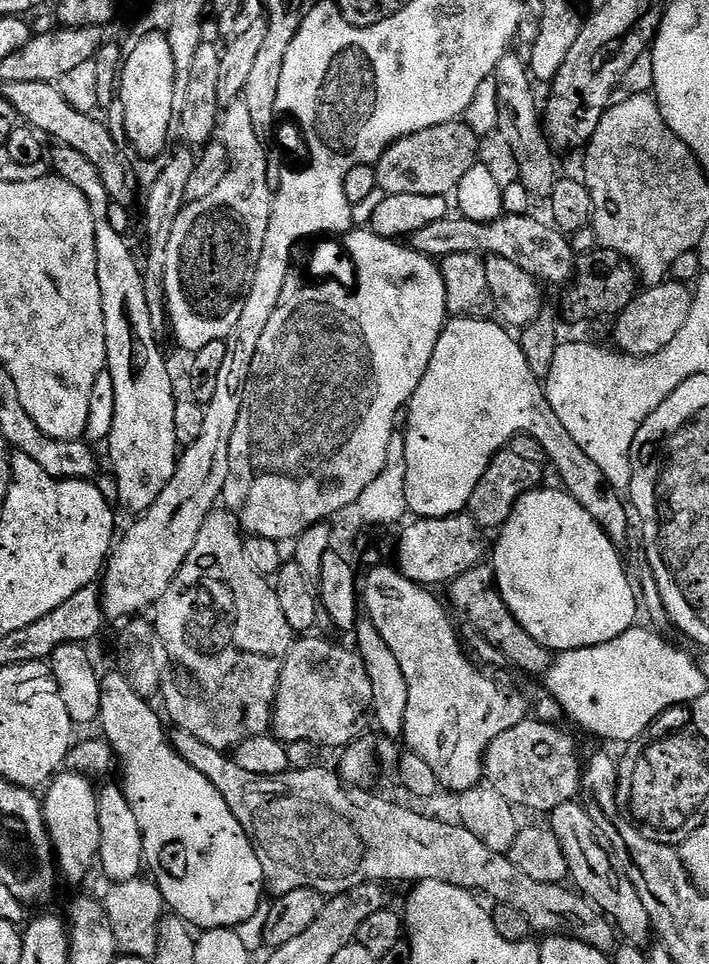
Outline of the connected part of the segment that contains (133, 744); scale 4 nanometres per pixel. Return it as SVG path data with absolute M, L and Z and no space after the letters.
M67 644L60 646L50 657L50 667L52 676L58 682L59 693L62 694L62 702L65 703L67 713L73 725L86 726L97 720L100 714L100 728L103 739L112 745L115 755L124 759L124 780L122 779L122 787L126 794L126 802L130 802L130 810L134 810L134 818L138 818L138 830L142 830L142 838L144 839L144 858L147 867L152 868L151 875L154 882L160 887L160 893L164 895L164 903L175 915L185 920L193 929L207 930L210 928L230 928L235 929L236 924L244 924L256 911L260 908L260 899L266 896L266 885L264 882L264 871L262 870L262 862L258 862L258 854L254 850L254 846L250 842L250 838L246 834L246 830L242 830L242 826L238 822L238 818L234 818L234 814L230 814L230 806L226 806L226 798L222 798L222 794L218 794L218 790L214 790L214 782L210 782L210 778L202 778L202 774L198 774L198 770L194 770L194 766L190 766L190 762L186 762L172 747L169 733L164 732L165 721L162 719L161 713L151 708L149 701L145 697L138 695L134 688L130 686L130 682L119 670L112 670L104 676L101 682L94 668L94 664L88 654L89 649L85 645Z

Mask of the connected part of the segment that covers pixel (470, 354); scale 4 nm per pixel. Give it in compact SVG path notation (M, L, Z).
M452 318L447 321L442 330L442 334L438 338L438 346L434 346L434 358L430 358L430 366L426 366L426 374L422 374L422 382L418 382L418 390L414 390L411 400L406 405L406 417L408 416L408 429L402 432L404 438L404 457L406 458L406 488L408 498L408 511L413 517L421 520L429 520L430 518L446 518L463 513L468 507L470 498L474 494L474 490L478 486L478 482L482 482L482 474L486 474L486 466L490 466L490 462L499 453L505 451L511 445L515 436L531 434L535 440L542 442L542 453L545 457L552 459L554 467L560 471L560 476L564 479L563 487L569 496L575 498L578 503L583 506L590 514L590 518L594 518L594 522L598 522L603 528L605 534L614 542L621 542L628 536L628 512L630 516L630 508L622 497L621 489L614 487L606 478L606 474L602 474L602 470L598 470L598 466L593 460L587 456L586 450L582 450L582 446L578 446L578 442L574 442L574 438L566 431L566 426L562 426L562 422L558 418L558 414L554 414L554 410L548 401L548 393L545 385L542 383L541 377L534 374L534 370L530 370L530 362L526 358L526 354L520 348L520 341L503 323L497 322L495 319L486 320L465 320L463 318Z

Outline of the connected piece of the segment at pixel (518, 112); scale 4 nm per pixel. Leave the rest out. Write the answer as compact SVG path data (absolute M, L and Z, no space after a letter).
M509 54L498 62L495 70L498 82L498 136L508 143L516 164L520 167L520 180L536 196L551 197L558 173L556 173L557 153L550 145L550 140L542 131L542 112L536 109L536 92L532 89L534 77L529 65L520 56Z

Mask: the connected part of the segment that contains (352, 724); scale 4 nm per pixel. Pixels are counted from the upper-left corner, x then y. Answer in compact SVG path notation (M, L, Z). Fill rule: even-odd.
M316 634L293 643L276 691L271 731L277 740L287 745L314 742L324 750L343 750L361 735L364 715L367 717L372 711L372 687L360 653L348 648L319 640Z

